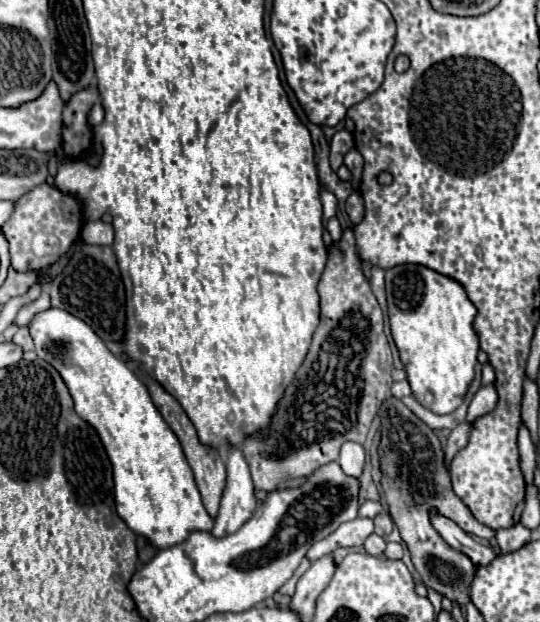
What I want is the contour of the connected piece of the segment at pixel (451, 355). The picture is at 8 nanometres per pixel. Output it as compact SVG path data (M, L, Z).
M402 265L386 271L390 329L416 401L436 415L460 407L476 367L478 335L472 329L476 307L464 289L446 275L422 265Z

